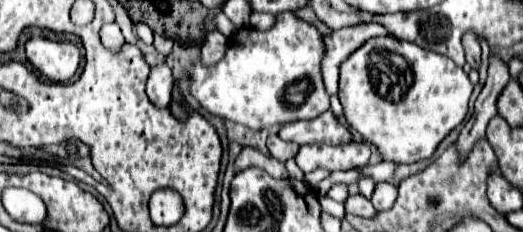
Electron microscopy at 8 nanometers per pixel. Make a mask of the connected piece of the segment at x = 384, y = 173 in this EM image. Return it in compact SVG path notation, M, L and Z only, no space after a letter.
M378 163L378 165L368 165L364 169L364 175L374 177L374 181L392 181L394 173L396 173L398 163Z

